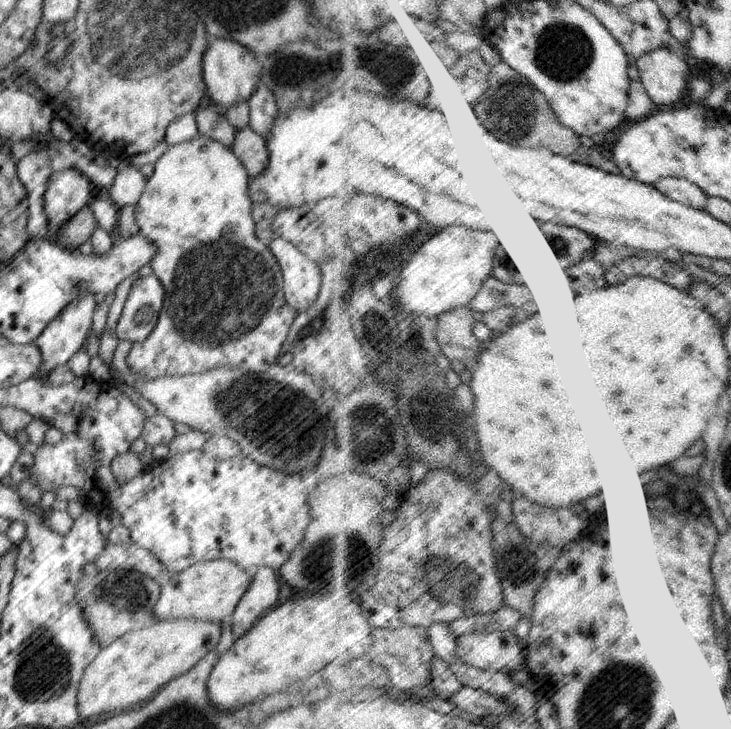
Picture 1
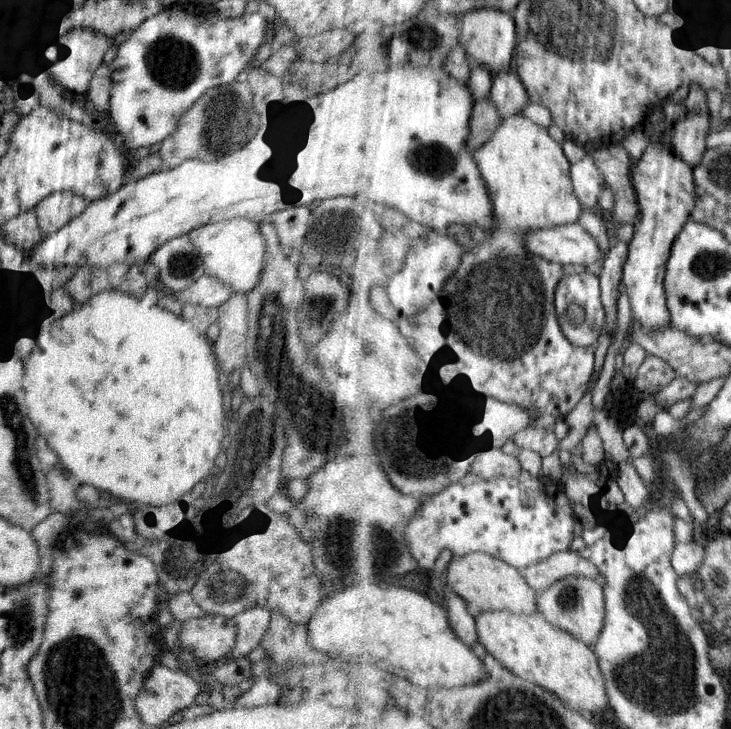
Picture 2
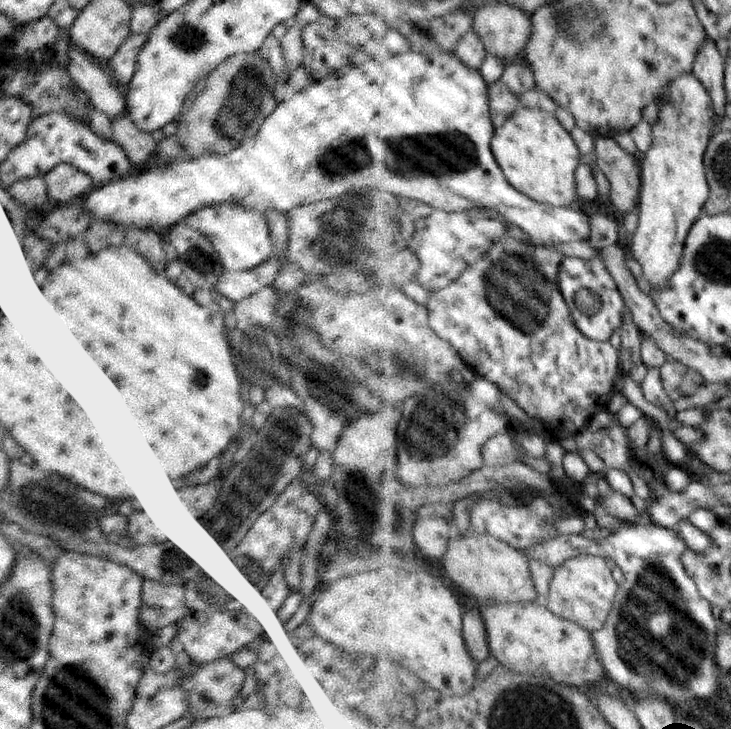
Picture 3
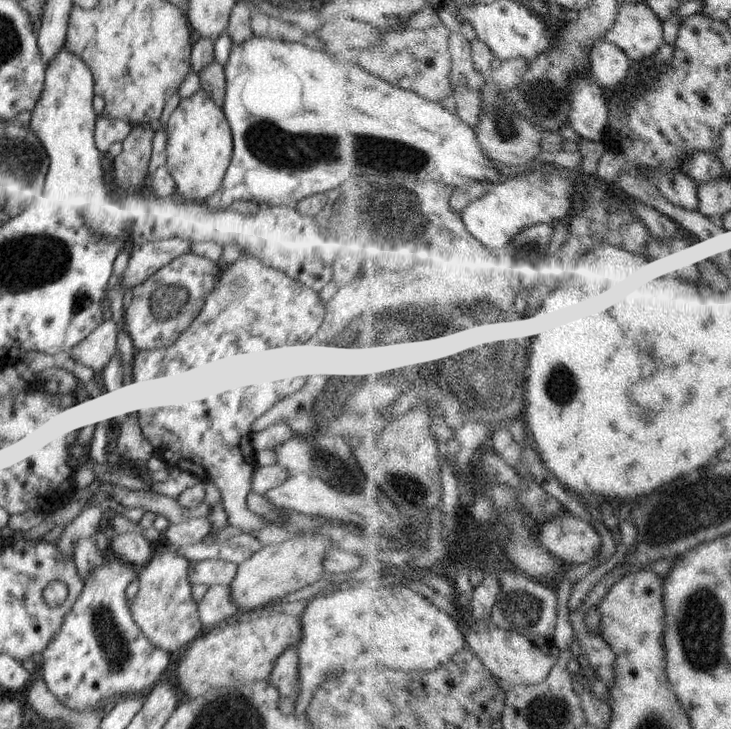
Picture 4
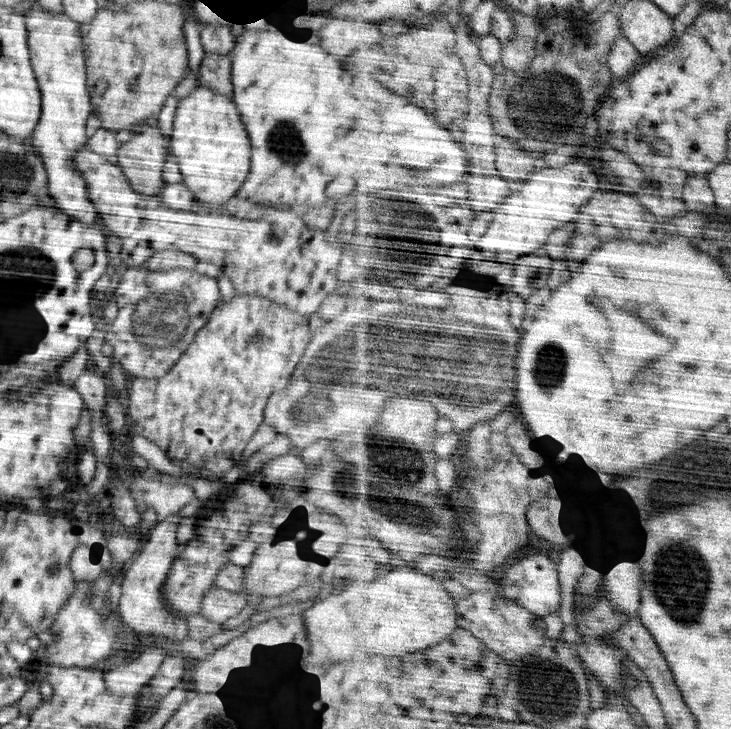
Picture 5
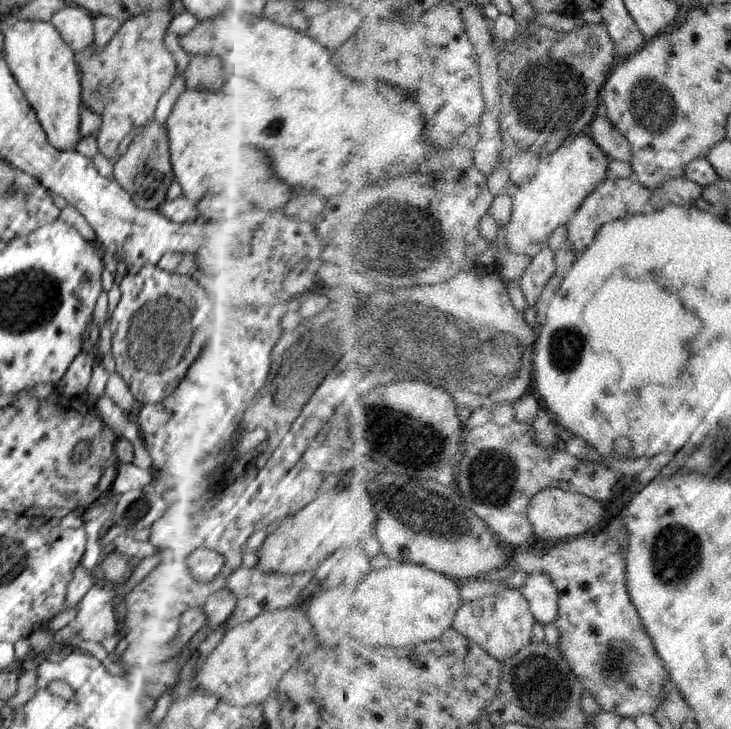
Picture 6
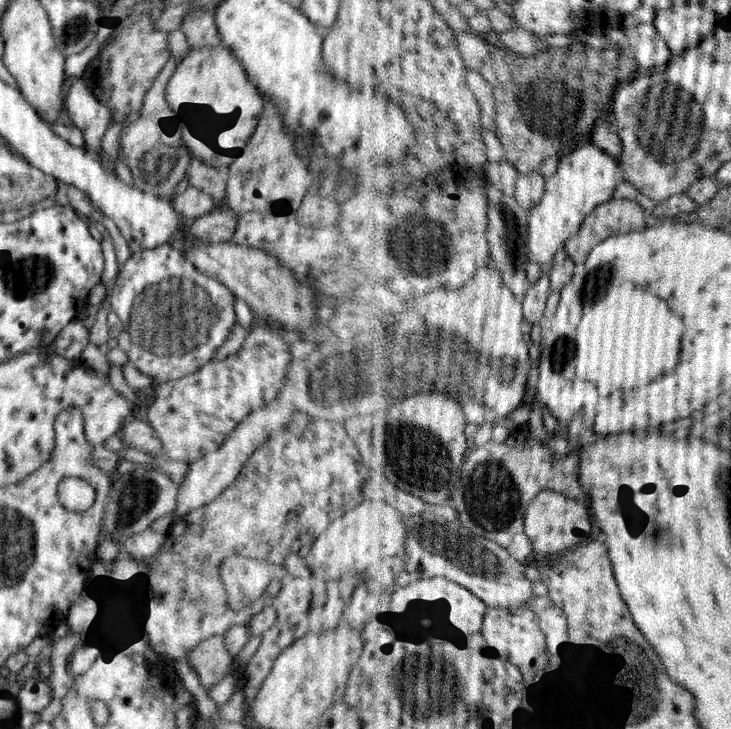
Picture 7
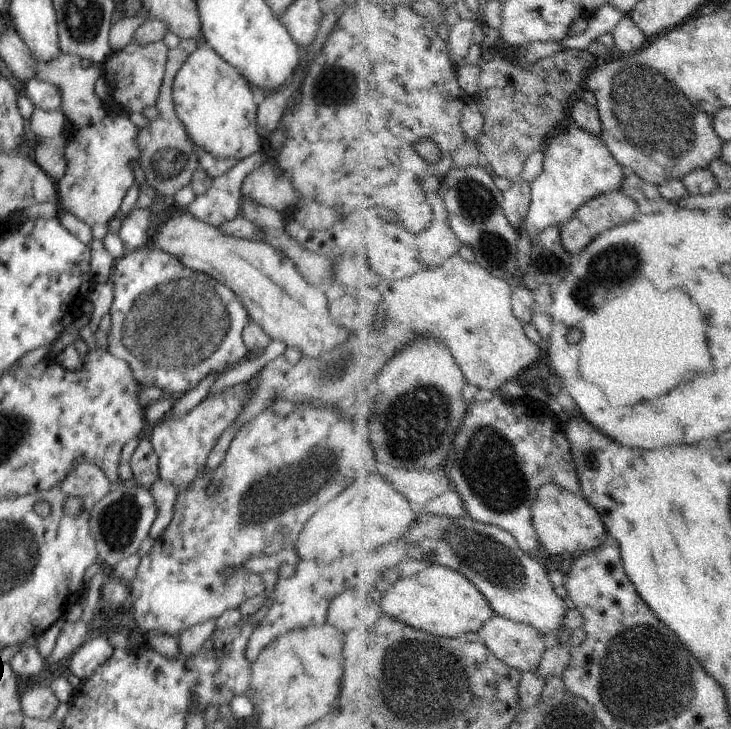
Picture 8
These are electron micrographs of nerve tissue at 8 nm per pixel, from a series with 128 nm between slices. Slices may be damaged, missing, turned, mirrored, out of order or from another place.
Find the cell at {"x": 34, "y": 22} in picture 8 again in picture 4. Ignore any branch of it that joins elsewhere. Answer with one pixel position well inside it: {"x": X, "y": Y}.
{"x": 64, "y": 118}

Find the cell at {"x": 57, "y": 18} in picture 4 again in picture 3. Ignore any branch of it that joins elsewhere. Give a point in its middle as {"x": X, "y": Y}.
{"x": 708, "y": 67}

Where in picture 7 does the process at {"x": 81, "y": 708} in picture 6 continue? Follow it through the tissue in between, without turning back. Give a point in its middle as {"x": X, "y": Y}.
{"x": 150, "y": 709}

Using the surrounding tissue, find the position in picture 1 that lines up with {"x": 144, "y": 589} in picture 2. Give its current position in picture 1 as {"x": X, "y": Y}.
{"x": 560, "y": 600}

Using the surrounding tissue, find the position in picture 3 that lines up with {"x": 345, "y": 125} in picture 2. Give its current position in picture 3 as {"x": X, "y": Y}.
{"x": 360, "y": 113}

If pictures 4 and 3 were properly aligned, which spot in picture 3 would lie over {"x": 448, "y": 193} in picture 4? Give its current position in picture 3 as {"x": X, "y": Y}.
{"x": 283, "y": 208}

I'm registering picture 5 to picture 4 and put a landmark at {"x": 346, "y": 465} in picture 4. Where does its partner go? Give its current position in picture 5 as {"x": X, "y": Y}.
{"x": 337, "y": 454}

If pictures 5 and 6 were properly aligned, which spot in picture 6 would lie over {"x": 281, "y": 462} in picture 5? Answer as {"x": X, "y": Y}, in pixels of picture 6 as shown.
{"x": 275, "y": 454}

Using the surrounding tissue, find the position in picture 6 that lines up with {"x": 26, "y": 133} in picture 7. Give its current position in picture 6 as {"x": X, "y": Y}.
{"x": 30, "y": 149}

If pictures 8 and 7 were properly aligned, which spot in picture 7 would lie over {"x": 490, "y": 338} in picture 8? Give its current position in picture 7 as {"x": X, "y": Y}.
{"x": 501, "y": 356}

